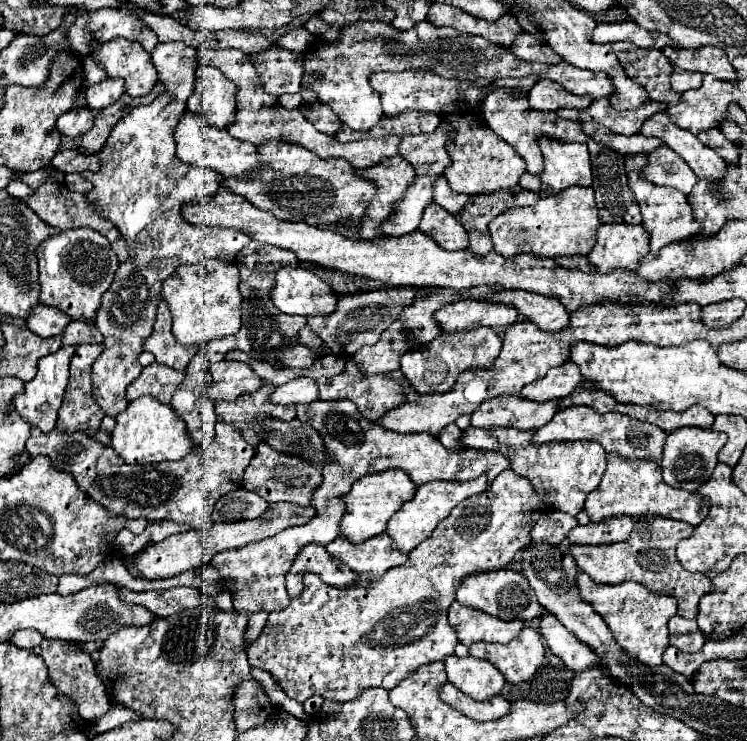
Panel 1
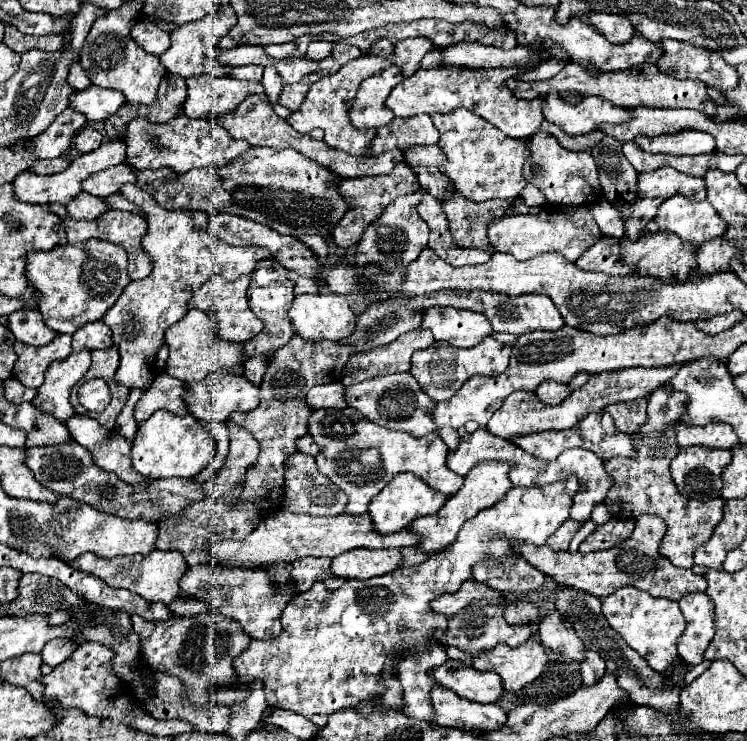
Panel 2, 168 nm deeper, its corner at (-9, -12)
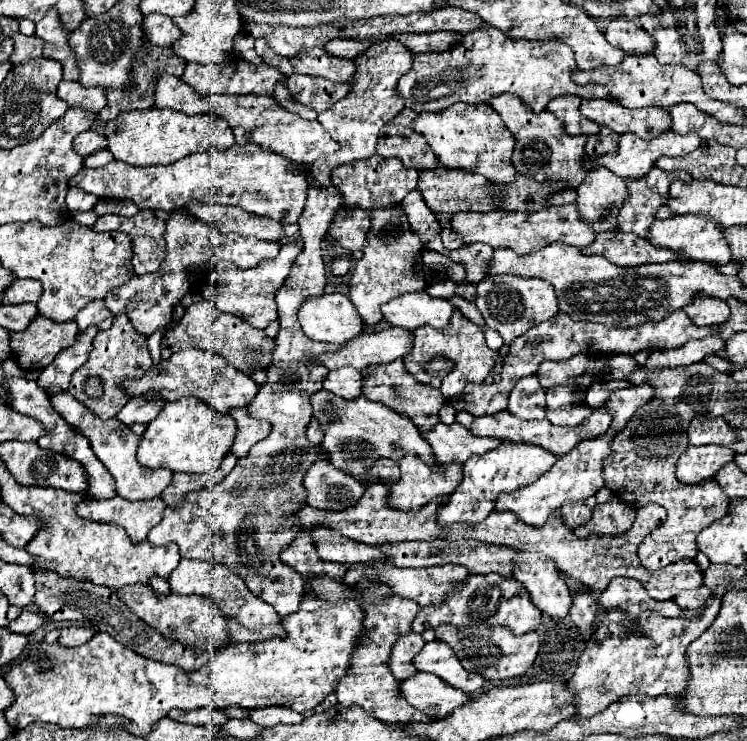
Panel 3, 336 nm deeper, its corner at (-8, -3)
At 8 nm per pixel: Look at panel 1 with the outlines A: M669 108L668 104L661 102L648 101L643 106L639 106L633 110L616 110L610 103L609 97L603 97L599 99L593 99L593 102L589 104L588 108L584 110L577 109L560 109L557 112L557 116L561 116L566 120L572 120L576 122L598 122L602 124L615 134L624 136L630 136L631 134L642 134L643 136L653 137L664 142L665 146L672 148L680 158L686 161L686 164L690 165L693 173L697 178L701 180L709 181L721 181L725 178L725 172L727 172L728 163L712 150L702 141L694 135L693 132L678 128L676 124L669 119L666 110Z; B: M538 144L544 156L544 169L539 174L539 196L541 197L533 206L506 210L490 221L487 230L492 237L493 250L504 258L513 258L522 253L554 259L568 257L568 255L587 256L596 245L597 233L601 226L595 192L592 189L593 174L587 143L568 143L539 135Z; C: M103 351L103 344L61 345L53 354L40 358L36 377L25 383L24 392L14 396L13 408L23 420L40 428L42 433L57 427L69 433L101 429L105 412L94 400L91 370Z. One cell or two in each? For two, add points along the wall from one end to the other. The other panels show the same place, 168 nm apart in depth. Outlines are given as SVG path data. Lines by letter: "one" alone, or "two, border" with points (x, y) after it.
A: two, border (664, 111), (658, 111), (647, 119), (639, 132)
B: two, border (591, 187), (570, 185), (562, 191), (541, 197)
C: two, border (77, 347), (69, 362), (68, 381), (57, 412), (57, 426)

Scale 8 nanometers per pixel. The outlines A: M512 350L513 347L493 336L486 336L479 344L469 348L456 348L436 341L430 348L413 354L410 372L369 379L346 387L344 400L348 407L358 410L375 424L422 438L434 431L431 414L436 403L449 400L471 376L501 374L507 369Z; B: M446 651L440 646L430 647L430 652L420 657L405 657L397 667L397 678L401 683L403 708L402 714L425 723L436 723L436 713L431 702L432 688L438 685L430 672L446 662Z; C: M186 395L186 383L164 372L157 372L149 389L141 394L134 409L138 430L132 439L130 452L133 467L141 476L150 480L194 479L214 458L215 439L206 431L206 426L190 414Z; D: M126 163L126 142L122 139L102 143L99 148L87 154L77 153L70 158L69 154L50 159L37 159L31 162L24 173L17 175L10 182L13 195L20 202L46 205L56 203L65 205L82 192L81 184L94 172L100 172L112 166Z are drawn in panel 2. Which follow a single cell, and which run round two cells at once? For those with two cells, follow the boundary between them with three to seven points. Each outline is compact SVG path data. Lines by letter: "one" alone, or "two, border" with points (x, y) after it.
A: two, border (410, 372), (420, 388), (435, 403)
B: one
C: two, border (189, 413), (176, 415), (161, 408), (155, 410), (143, 422), (138, 423)
D: two, border (71, 158), (66, 168), (56, 173), (38, 174), (26, 171)

